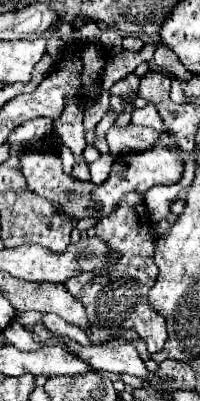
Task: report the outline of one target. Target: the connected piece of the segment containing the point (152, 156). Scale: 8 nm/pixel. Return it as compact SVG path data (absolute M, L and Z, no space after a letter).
M162 133L156 147L150 151L140 151L140 153L130 153L122 155L114 161L110 177L102 185L94 185L92 181L82 183L72 177L66 177L62 171L62 159L54 153L28 153L22 157L22 173L28 181L30 191L42 195L44 199L58 201L60 207L68 217L74 221L84 219L84 217L106 217L110 215L124 193L128 191L142 191L146 193L154 185L174 185L182 179L184 173L184 159L176 153L176 139L172 135Z

